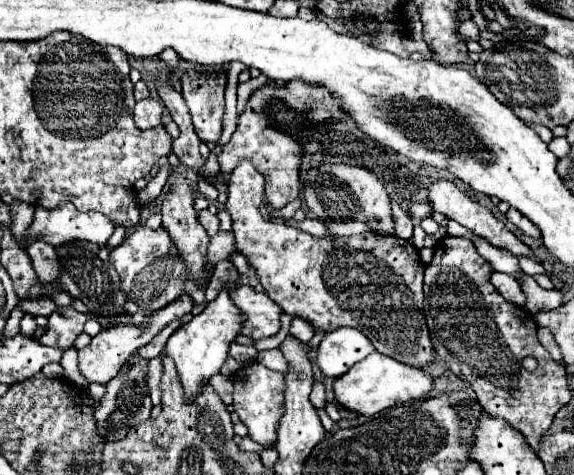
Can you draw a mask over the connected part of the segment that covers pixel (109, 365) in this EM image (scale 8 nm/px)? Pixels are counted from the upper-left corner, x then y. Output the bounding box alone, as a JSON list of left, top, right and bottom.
[79,294,193,384]

